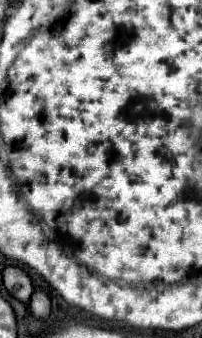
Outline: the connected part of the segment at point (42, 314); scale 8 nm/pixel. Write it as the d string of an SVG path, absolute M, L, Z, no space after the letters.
M34 291L32 299L30 299L30 309L32 309L32 315L36 319L48 319L48 315L50 315L50 299L46 297L44 291Z

